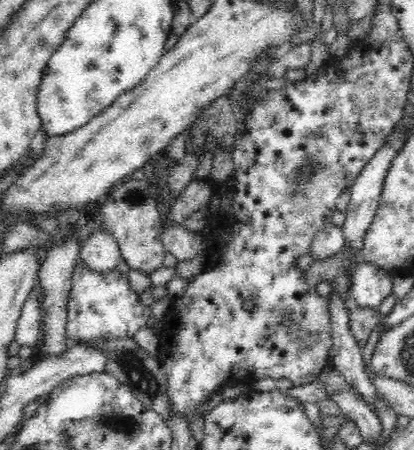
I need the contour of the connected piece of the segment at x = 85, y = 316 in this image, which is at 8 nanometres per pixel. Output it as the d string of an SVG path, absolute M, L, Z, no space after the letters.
M79 259L72 274L71 292L67 298L68 340L77 344L97 338L134 338L137 331L145 328L152 317L152 309L141 303L139 295L140 293L131 289L126 273L121 273L117 267L100 273L89 269Z

